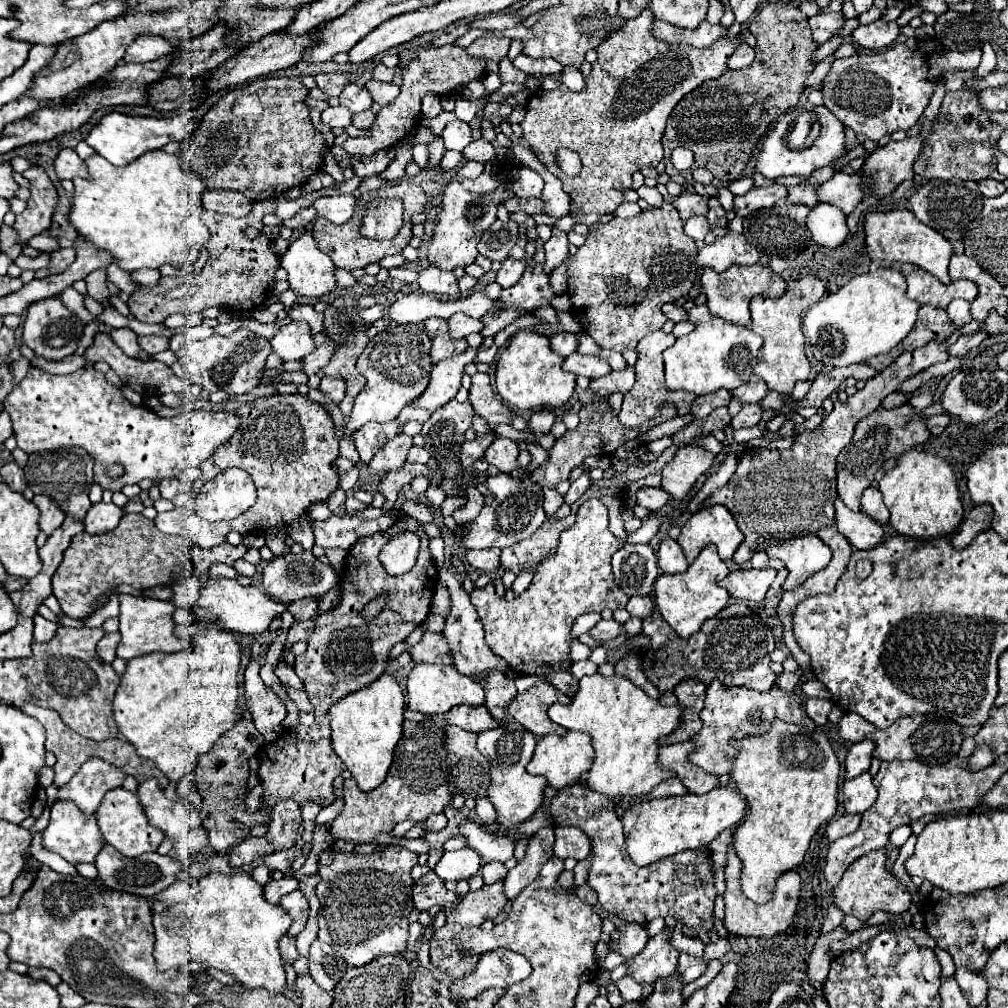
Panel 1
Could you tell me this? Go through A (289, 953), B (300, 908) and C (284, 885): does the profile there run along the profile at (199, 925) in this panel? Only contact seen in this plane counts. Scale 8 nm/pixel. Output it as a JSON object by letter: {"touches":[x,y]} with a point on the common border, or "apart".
{"A":{"touches":[278,948]},"B":{"touches":[288,913]},"C":{"touches":[266,898]}}

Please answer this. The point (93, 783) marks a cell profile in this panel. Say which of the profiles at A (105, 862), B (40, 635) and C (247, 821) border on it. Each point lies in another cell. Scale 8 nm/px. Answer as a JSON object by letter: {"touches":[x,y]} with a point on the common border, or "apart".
{"A":"apart","B":"apart","C":"apart"}

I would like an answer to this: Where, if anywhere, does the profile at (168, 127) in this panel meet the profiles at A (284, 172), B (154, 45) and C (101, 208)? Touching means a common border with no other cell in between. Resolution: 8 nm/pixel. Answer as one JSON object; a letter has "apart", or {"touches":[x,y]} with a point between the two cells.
{"A":{"touches":[193,133]},"B":"apart","C":{"touches":[130,162]}}

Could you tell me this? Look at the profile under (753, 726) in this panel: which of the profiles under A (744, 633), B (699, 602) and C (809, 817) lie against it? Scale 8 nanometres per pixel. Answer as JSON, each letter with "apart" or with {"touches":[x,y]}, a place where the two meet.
{"A":{"touches":[739,685]},"B":"apart","C":{"touches":[762,734]}}

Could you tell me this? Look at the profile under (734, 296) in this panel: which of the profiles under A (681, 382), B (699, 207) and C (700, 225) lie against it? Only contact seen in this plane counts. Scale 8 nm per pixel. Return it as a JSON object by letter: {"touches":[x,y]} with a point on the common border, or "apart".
{"A":{"touches":[724,318]},"B":"apart","C":"apart"}

